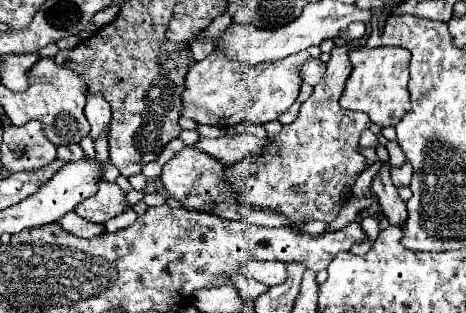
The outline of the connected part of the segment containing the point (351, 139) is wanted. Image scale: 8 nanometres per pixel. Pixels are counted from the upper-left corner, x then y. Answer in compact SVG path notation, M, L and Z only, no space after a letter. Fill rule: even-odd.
M353 43L343 47L335 45L331 49L331 59L327 61L327 73L315 85L313 95L305 103L301 103L297 119L291 125L285 125L279 135L273 135L269 139L269 145L263 147L261 155L245 155L241 161L225 169L225 181L231 185L233 191L241 191L239 193L241 205L251 209L261 209L261 211L263 209L277 211L287 217L289 227L299 227L301 223L313 221L313 219L331 223L339 215L339 209L351 197L351 189L357 177L365 169L365 157L357 153L357 145L359 145L361 133L371 125L367 115L339 107L339 97L343 93L345 81L353 71L349 61L349 53L353 49L355 49Z

